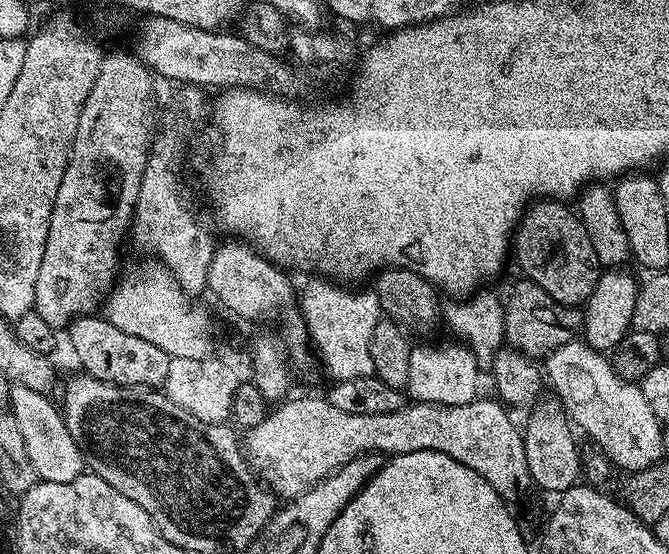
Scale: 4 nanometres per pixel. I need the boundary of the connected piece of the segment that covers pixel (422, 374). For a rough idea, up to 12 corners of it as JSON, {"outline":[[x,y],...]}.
{"outline":[[462,342],[418,344],[411,401],[466,405],[480,369]]}

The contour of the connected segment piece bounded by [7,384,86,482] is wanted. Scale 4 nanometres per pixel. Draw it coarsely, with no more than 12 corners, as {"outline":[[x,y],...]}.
{"outline":[[12,384],[7,407],[27,463],[46,482],[85,475],[59,407]]}

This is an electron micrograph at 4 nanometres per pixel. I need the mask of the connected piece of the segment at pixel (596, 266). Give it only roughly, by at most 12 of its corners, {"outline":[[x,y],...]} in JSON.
{"outline":[[563,201],[530,204],[512,252],[527,279],[579,307],[602,265]]}

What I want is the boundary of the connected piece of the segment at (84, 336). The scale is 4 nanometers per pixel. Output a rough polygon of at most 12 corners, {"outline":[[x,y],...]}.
{"outline":[[78,316],[68,344],[87,375],[159,389],[172,361],[104,319]]}

